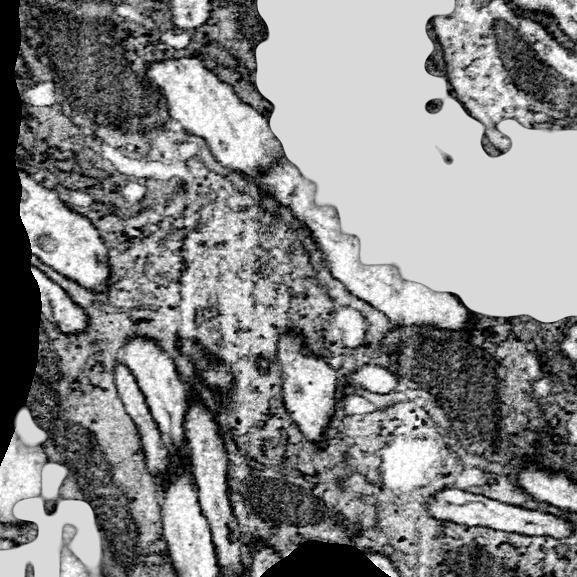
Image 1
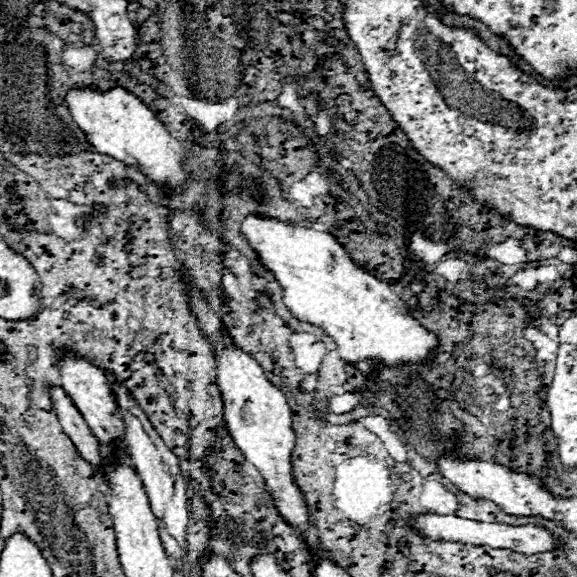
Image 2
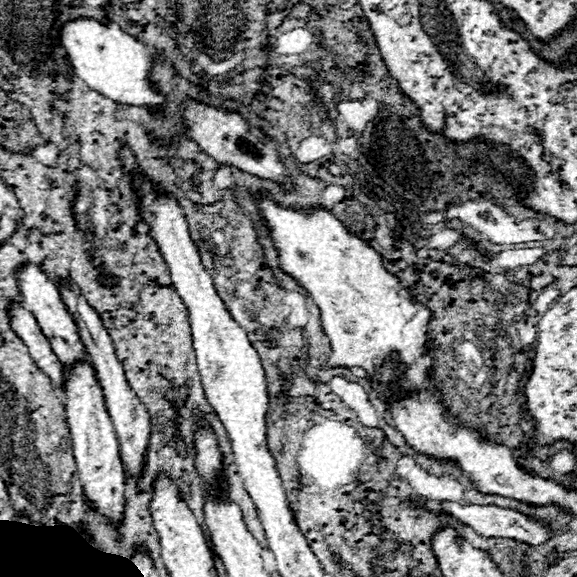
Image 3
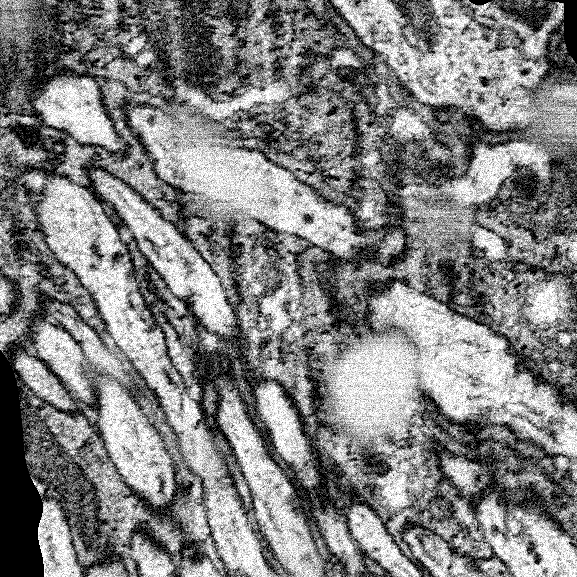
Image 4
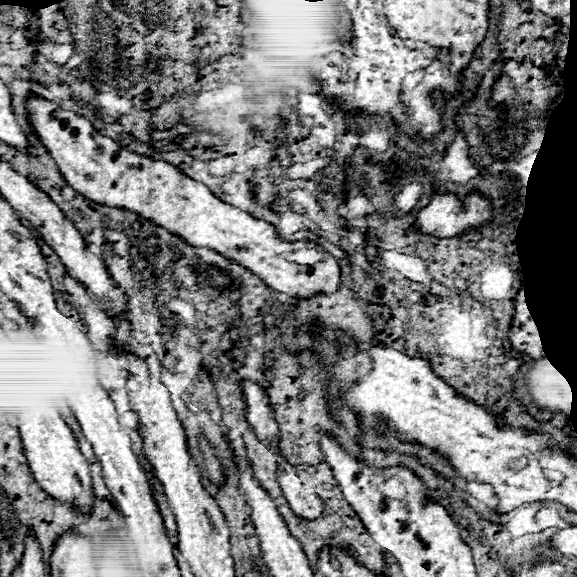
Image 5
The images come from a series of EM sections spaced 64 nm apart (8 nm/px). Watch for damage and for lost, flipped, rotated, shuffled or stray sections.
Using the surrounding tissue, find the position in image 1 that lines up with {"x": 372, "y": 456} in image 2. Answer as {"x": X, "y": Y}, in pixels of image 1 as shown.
{"x": 418, "y": 434}

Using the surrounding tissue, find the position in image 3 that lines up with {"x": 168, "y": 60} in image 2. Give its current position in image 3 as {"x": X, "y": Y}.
{"x": 178, "y": 12}

